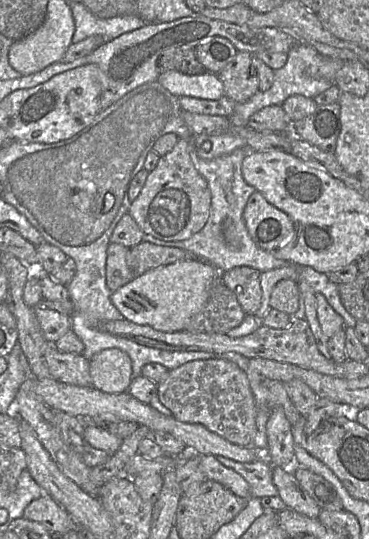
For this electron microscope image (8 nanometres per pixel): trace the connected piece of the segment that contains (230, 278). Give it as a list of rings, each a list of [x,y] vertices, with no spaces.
[[[247,266],[221,273],[221,280],[236,296],[246,315],[255,316],[261,306],[261,272]]]

